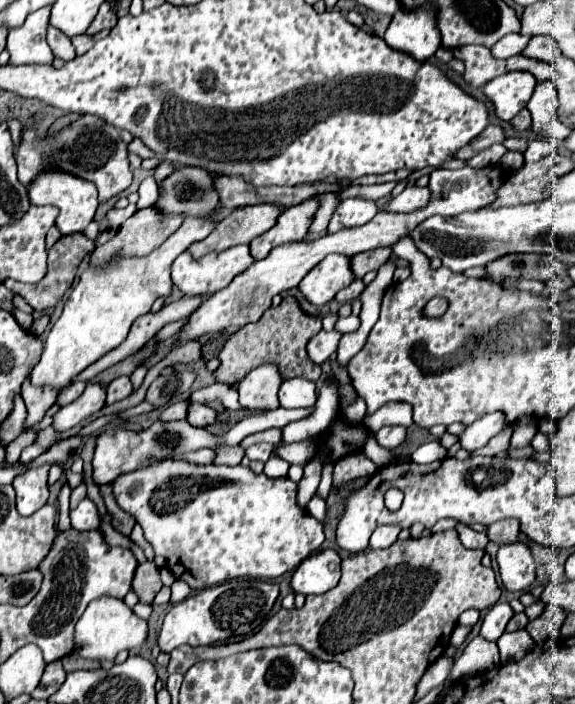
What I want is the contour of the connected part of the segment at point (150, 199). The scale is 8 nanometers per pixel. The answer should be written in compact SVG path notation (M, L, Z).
M154 177L146 179L146 181L140 185L138 195L140 195L140 199L138 199L136 205L138 205L140 209L142 209L142 207L150 207L150 205L156 203L156 199L158 199L158 185L156 185Z

